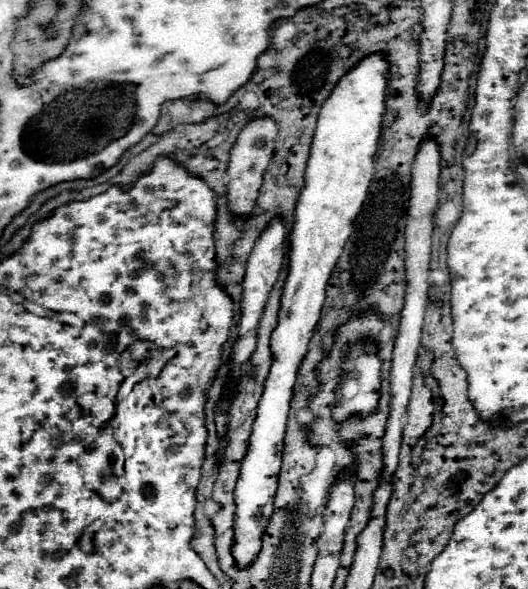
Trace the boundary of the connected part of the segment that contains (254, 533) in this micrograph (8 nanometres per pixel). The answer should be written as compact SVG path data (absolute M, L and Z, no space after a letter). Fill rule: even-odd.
M385 53L365 55L349 69L333 87L327 101L321 105L317 129L311 143L311 157L305 171L305 185L297 199L295 223L289 235L289 275L285 281L279 325L271 335L273 365L265 381L265 391L257 407L257 419L249 439L249 451L241 463L239 481L235 487L235 561L239 567L249 565L259 549L267 521L273 513L277 491L277 473L281 469L283 435L287 425L291 389L297 379L297 369L307 353L313 329L319 321L325 287L333 267L343 251L345 241L353 233L353 223L367 197L373 179L375 155L381 139L381 121L385 113L385 97L389 85L389 61Z

